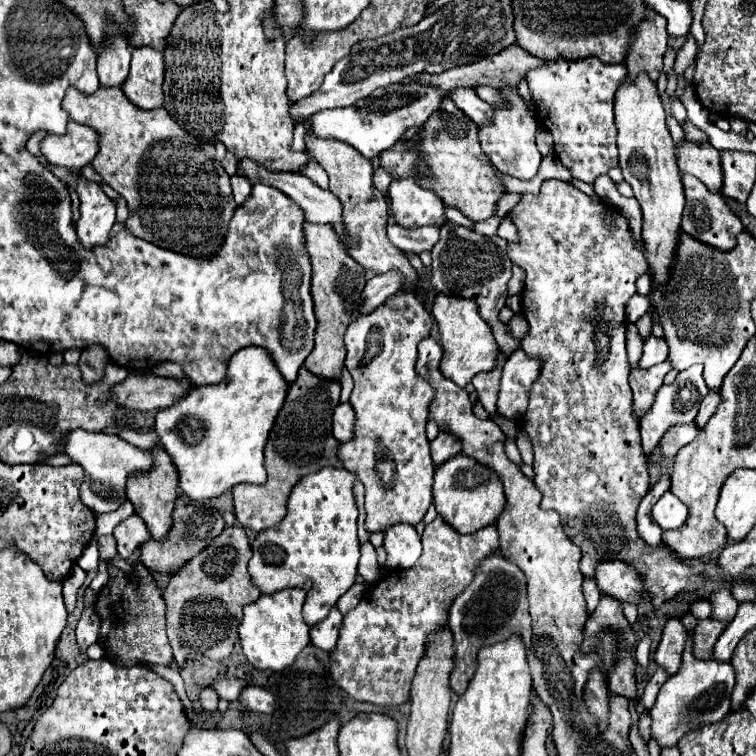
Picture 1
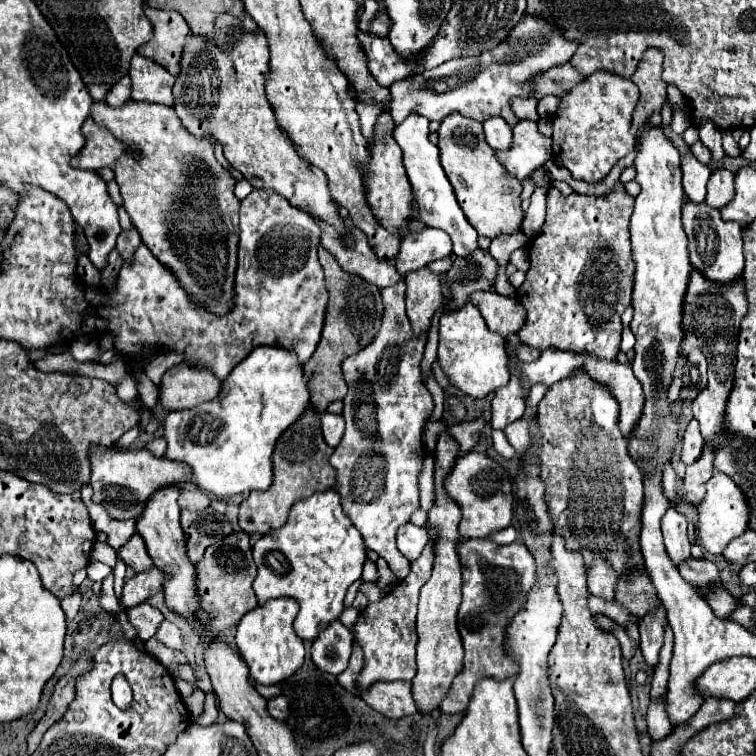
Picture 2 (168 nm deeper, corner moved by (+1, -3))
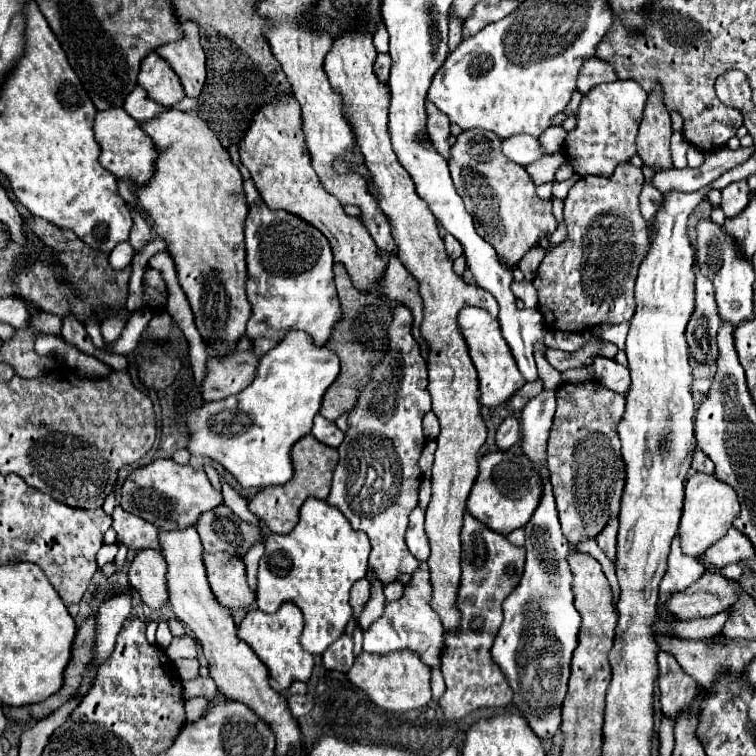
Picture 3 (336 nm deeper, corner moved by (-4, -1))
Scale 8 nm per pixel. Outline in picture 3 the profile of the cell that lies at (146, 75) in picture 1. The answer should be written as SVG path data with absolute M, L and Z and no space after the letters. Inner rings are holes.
M153 51L141 61L139 85L149 93L149 97L153 97L153 101L161 103L163 107L171 107L175 105L175 101L181 101L181 97L185 97L175 71Z

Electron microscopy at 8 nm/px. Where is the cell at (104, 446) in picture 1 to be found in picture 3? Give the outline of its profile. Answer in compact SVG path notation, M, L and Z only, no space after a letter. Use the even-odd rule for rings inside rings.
M155 459L153 463L135 469L121 485L119 505L153 523L157 529L175 529L193 525L199 513L209 511L223 503L221 493L211 485L203 467L179 465L173 459Z

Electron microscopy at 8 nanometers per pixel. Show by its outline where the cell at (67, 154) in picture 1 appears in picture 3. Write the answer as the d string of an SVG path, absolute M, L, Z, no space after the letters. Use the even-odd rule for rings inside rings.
M117 107L117 109L109 109L109 111L97 111L93 127L95 127L95 135L101 145L101 165L107 171L111 171L117 179L129 177L135 185L143 185L151 179L157 149L151 141L151 137L147 137L139 129L139 123L133 121L133 117L129 117L125 113L125 109Z

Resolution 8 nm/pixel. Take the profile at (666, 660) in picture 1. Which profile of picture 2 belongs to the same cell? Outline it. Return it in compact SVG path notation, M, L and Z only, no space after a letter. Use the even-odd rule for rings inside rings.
M662 697L658 703L650 703L650 709L648 709L646 721L648 721L648 733L650 733L652 743L664 741L664 739L670 737L672 731L674 731L672 723L670 723L668 717L666 717L664 703L666 703L666 697Z

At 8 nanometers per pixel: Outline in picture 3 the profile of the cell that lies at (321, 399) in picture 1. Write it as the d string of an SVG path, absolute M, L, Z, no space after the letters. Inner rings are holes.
M313 435L301 437L291 449L291 461L293 461L291 481L287 481L285 485L279 485L279 487L261 489L249 501L249 511L255 513L273 533L289 533L297 525L299 507L303 505L303 501L307 497L327 499L327 495L331 491L331 479L333 479L333 469L337 465L337 459L339 459L337 449L323 445Z

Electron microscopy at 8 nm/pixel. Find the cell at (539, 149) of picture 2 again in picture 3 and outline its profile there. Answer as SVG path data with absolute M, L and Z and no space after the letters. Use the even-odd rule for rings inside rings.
M551 127L551 129L545 129L545 133L539 137L539 145L541 145L543 153L549 155L549 153L555 153L561 149L563 139L565 139L565 129L563 127Z

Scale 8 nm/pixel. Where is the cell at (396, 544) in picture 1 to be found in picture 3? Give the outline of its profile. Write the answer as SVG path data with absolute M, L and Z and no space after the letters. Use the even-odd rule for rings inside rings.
M415 507L413 513L409 515L409 527L407 527L407 537L405 537L409 551L419 561L427 561L429 557L429 543L423 529L423 517L425 517L425 509Z

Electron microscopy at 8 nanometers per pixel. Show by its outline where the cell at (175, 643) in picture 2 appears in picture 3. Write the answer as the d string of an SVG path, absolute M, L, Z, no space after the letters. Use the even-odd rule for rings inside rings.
M191 635L175 637L173 643L167 649L167 655L169 655L171 661L181 659L181 657L197 657L197 643L193 641Z

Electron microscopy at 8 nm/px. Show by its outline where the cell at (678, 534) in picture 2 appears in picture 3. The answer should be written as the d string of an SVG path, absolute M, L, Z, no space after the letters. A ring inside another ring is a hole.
M675 535L673 543L671 543L671 553L669 553L669 569L659 585L659 589L661 589L659 601L663 603L671 593L687 589L703 573L705 573L705 569L697 559L681 553L681 539L679 539L679 535Z

